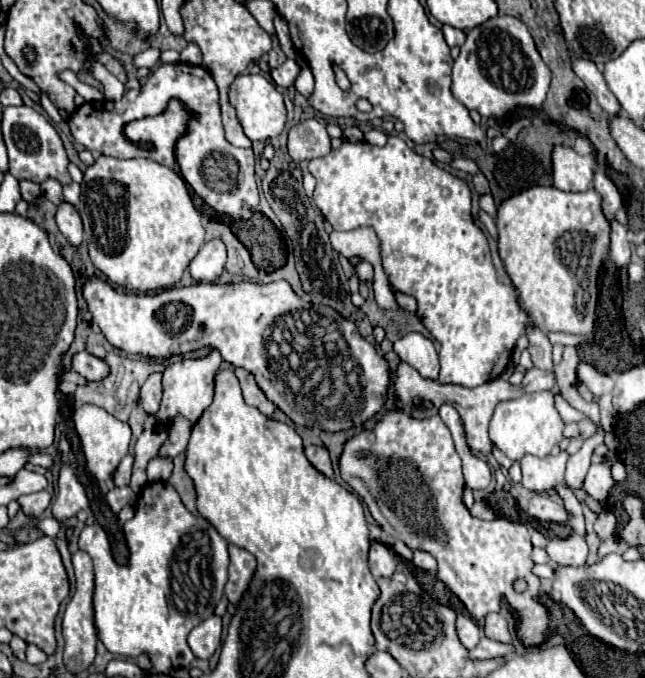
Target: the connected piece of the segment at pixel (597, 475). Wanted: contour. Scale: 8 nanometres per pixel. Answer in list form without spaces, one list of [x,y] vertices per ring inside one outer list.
[[[592,464],[590,470],[588,470],[588,476],[584,480],[584,490],[594,500],[602,500],[602,498],[608,496],[608,492],[606,492],[608,478],[612,480],[612,474],[610,474],[610,468],[608,466],[604,466],[604,464]]]

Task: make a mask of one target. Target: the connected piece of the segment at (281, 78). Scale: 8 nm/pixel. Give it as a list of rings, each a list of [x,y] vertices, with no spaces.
[[[287,59],[284,66],[281,65],[276,66],[276,68],[270,68],[270,76],[272,76],[272,80],[274,80],[278,86],[284,86],[284,88],[292,86],[298,75],[298,64],[295,61],[288,60],[291,59]]]

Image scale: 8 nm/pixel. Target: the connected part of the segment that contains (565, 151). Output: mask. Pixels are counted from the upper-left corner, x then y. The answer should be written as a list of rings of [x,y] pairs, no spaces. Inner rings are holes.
[[[568,146],[552,150],[552,184],[564,192],[584,192],[592,188],[595,158],[580,156]]]

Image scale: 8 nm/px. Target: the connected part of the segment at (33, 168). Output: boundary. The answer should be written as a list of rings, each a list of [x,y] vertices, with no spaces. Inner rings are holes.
[[[6,106],[2,116],[2,136],[8,150],[8,166],[14,178],[28,178],[36,184],[46,178],[56,178],[60,184],[68,184],[68,156],[54,126],[30,106]]]

